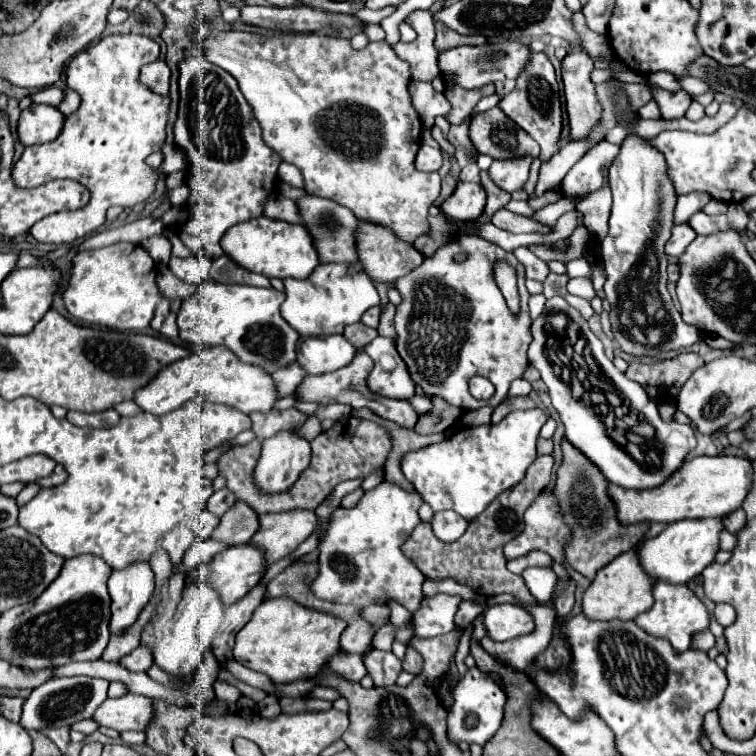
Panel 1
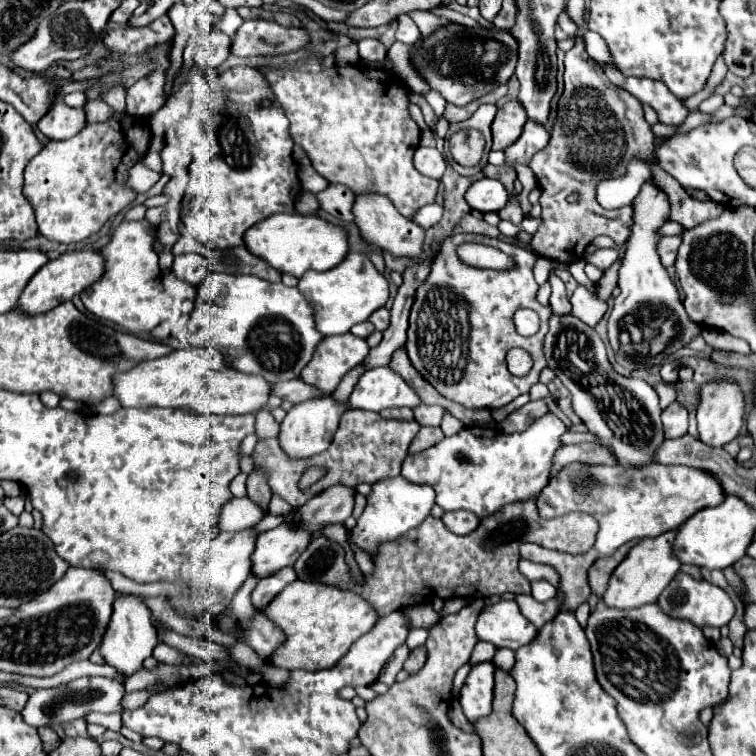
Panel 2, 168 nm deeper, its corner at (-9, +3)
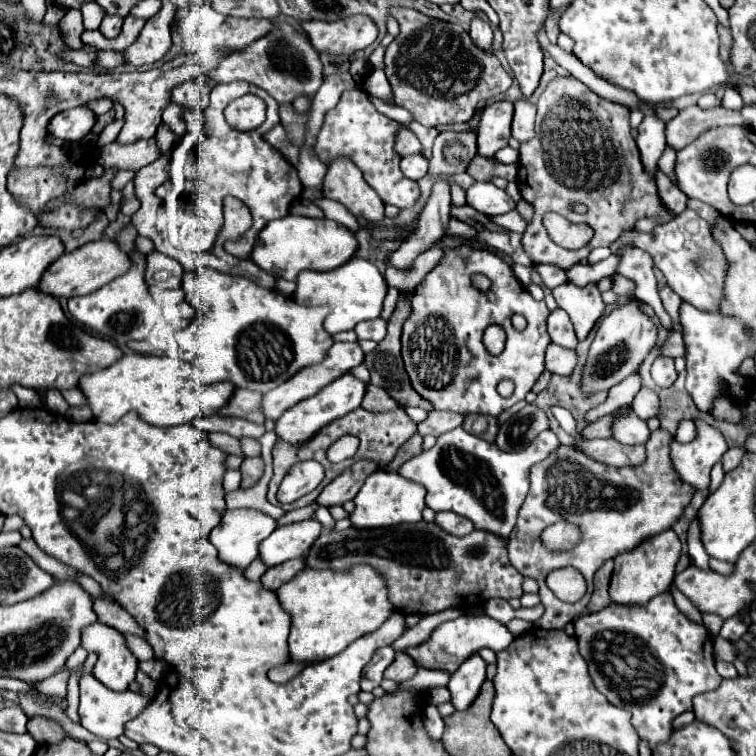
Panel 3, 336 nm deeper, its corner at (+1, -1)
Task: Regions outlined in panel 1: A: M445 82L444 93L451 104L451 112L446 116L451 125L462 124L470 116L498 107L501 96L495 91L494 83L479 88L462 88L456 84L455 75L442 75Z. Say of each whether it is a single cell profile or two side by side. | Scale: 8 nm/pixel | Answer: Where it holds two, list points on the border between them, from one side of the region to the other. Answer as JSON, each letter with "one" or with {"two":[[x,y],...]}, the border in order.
{"A":{"two":[[495,93],[485,95],[474,106],[472,114]]}}

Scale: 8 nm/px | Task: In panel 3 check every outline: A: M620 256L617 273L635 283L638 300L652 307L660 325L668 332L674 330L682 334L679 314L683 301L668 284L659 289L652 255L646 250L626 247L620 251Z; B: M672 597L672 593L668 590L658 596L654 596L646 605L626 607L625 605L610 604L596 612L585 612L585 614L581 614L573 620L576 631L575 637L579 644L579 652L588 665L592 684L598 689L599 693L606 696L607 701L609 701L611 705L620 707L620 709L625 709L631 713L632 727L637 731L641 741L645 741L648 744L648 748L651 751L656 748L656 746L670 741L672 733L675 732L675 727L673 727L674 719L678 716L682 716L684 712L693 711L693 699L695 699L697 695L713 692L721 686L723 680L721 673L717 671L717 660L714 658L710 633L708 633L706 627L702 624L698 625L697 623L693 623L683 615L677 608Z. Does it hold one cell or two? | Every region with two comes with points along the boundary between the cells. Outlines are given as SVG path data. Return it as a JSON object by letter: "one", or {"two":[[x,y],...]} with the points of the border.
{"A":{"two":[[659,289],[660,302],[670,317],[673,329]]},"B":"one"}

